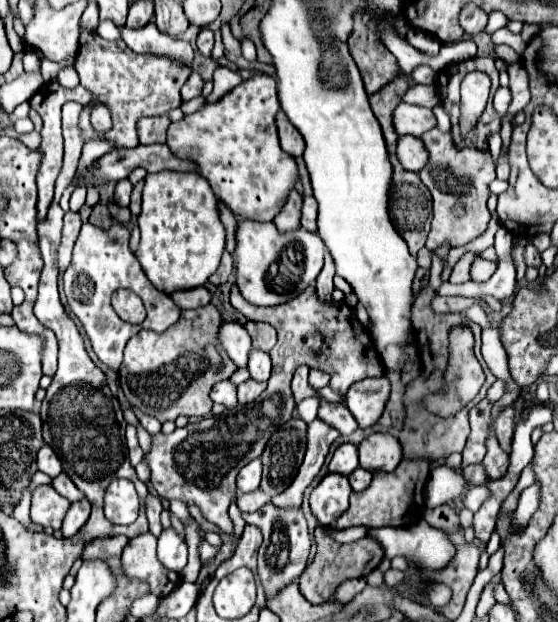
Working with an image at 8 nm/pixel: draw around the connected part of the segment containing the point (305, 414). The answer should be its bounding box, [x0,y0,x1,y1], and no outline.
[298,396,320,424]

